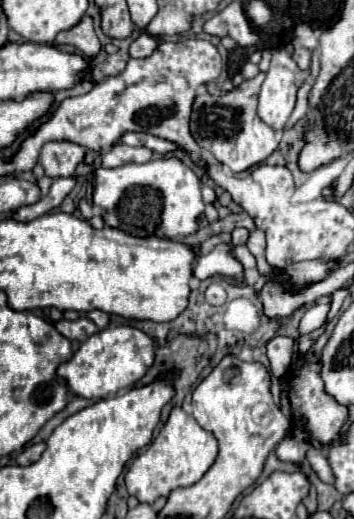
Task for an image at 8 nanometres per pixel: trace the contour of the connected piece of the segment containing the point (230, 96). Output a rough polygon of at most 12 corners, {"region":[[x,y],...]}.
{"region":[[265,73],[197,95],[193,139],[241,173],[277,149],[257,115]]}

